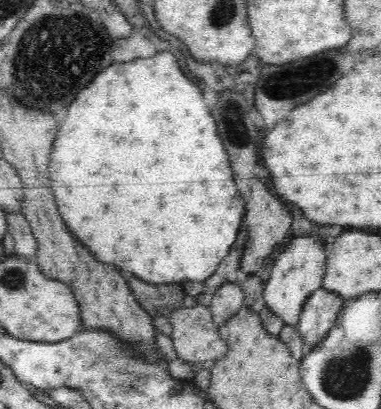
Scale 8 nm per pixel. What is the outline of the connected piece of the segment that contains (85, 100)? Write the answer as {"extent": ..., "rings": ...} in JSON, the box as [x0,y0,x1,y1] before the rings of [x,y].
{"extent":[48,53,245,285],"rings":[[[157,53],[153,59],[139,58],[131,63],[115,63],[107,71],[99,73],[93,83],[89,83],[89,87],[85,87],[85,91],[77,95],[77,101],[73,101],[67,111],[67,121],[63,121],[59,127],[48,170],[54,205],[59,209],[64,226],[99,263],[112,265],[126,277],[134,275],[137,279],[153,285],[182,283],[186,280],[204,282],[215,273],[243,227],[245,204],[233,185],[233,173],[227,163],[227,153],[217,135],[217,124],[213,116],[209,115],[211,114],[203,102],[203,92],[182,72],[171,53]]]}

